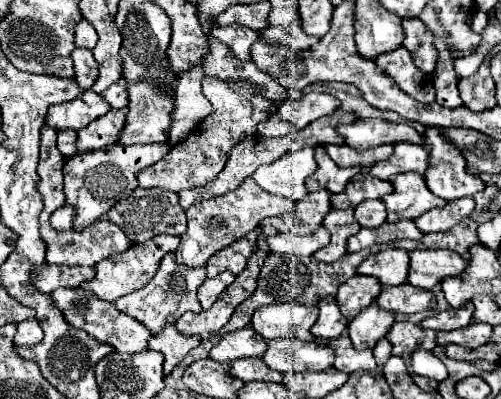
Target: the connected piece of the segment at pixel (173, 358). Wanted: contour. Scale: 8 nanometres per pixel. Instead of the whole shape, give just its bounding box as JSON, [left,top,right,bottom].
[148,325,200,373]

